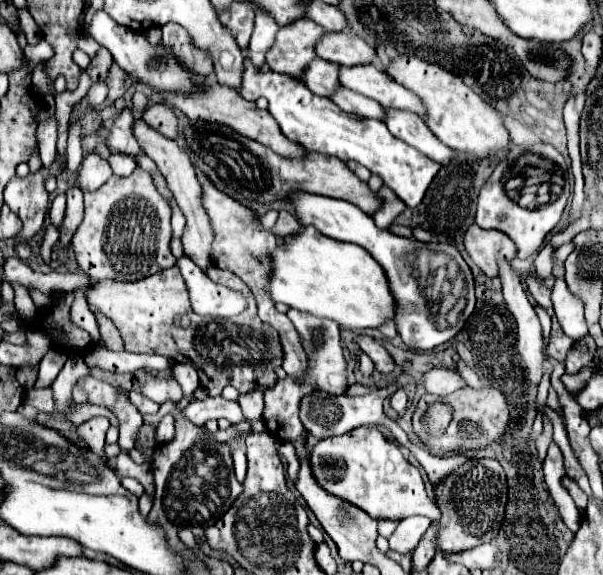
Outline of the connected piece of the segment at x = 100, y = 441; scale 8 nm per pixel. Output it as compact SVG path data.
M92 418L84 424L78 426L78 436L86 442L86 448L92 450L94 454L102 456L102 448L104 448L104 436L106 436L106 430L110 428L110 422L108 418Z

